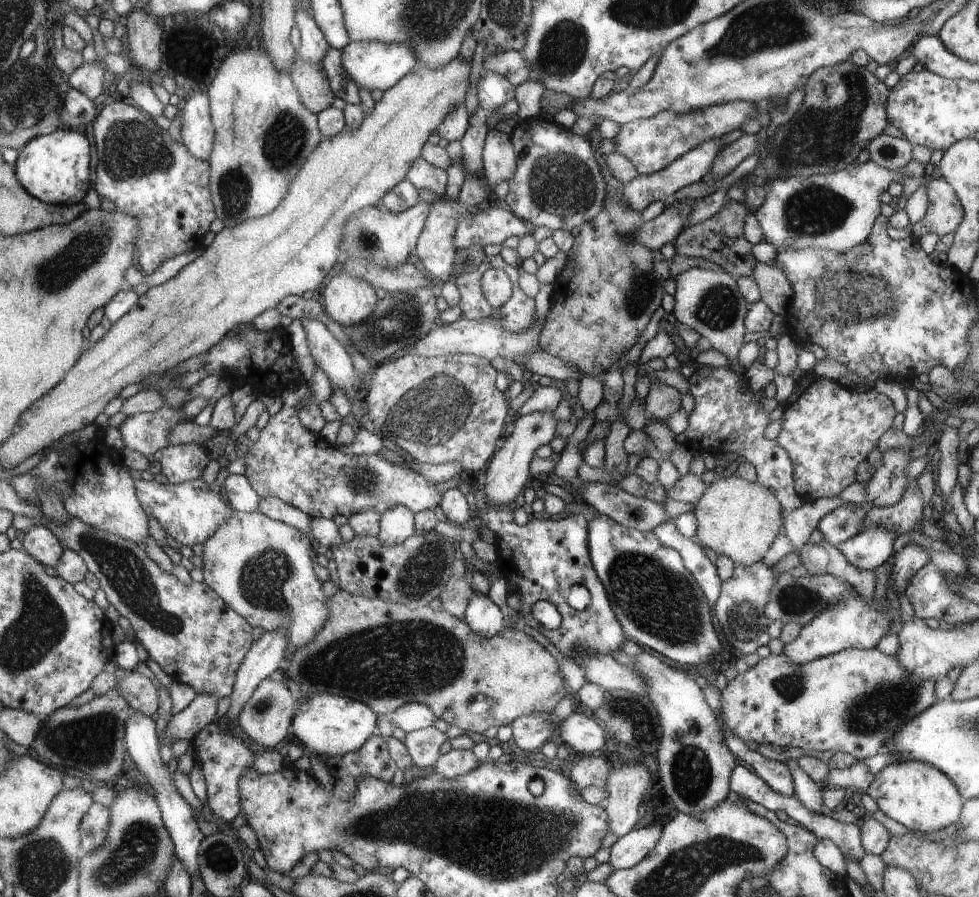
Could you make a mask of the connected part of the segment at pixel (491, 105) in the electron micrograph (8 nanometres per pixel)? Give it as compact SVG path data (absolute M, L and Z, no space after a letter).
M484 71L478 82L478 101L482 111L495 114L501 106L515 98L516 87L512 86L505 74L498 74L494 71Z

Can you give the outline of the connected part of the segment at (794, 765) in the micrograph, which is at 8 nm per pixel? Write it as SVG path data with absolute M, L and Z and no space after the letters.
M790 760L786 764L793 781L793 795L808 808L808 811L822 814L822 808L825 806L822 797L824 787L814 782L798 765L797 760Z

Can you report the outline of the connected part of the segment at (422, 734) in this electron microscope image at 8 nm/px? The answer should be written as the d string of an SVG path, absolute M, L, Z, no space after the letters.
M435 727L406 733L404 745L413 765L428 768L440 756L440 748L445 742L445 734Z

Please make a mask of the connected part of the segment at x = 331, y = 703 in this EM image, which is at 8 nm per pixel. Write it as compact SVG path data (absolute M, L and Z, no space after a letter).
M327 693L304 697L302 700L299 713L289 729L290 738L300 742L309 754L330 757L358 751L372 737L378 724L374 710L362 701Z

